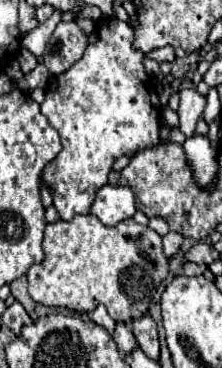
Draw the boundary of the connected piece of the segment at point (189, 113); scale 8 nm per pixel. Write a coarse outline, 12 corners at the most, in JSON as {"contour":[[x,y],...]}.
{"contour":[[180,89],[180,131],[196,133],[206,97],[196,89]]}

